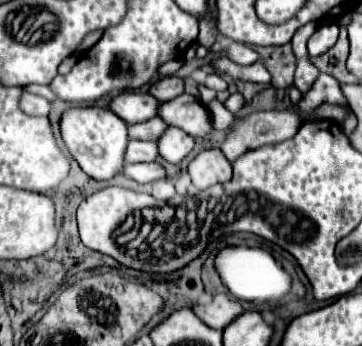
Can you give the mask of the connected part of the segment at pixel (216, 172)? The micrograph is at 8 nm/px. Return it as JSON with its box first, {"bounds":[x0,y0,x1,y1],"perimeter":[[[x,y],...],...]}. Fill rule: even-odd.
{"bounds":[188,149,232,191],"perimeter":[[[208,149],[190,161],[188,173],[192,177],[192,183],[200,191],[204,191],[212,185],[222,185],[222,183],[230,181],[232,165],[228,163],[228,159],[224,157],[224,153],[220,149]]]}

